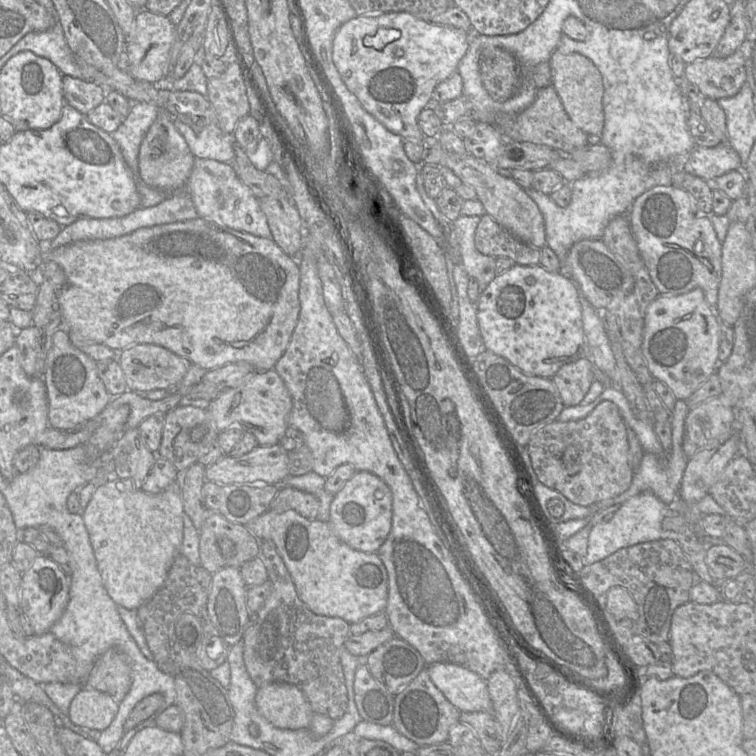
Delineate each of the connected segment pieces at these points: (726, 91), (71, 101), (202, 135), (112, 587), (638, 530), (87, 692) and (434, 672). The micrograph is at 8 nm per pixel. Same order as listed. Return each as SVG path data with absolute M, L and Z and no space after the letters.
M748 39L732 55L719 58L714 55L686 65L690 83L713 100L736 95L747 80L747 61L753 41Z
M63 75L62 91L65 103L87 116L105 102L106 90L94 82Z
M173 119L173 122L195 158L232 164L236 154L233 134L224 133L219 125L206 125L201 131L195 131L180 120Z
M110 479L97 485L82 517L103 585L117 606L136 611L163 585L175 557L181 553L184 514L177 479L158 494L148 494L134 487L129 479Z
M643 491L623 502L613 517L607 522L596 524L590 531L586 555L583 565L590 565L617 550L638 543L661 539L662 519L667 513L668 506L660 501L651 491Z
M83 687L72 700L67 715L77 726L103 731L109 727L118 711L119 703L110 695Z
M454 663L427 664L432 682L461 712L492 712L487 681L477 673Z

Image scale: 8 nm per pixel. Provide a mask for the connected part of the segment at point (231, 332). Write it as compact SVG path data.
M200 217L169 224L140 228L129 234L104 240L79 241L54 250L43 251L42 261L34 276L42 276L53 285L60 306L63 325L83 337L108 346L113 350L123 350L135 344L155 344L186 358L206 370L234 362L247 362L256 371L267 371L274 366L284 354L297 325L300 302L300 269L298 260L287 255L273 239L254 236L222 225L215 225Z

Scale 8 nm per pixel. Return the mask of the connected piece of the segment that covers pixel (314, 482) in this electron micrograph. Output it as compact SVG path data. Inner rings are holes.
M311 471L302 476L288 475L284 480L275 484L278 489L292 487L300 491L313 494L320 502L320 508L317 515L317 520L329 523L330 521L330 506L334 495L331 495L325 490L326 478Z

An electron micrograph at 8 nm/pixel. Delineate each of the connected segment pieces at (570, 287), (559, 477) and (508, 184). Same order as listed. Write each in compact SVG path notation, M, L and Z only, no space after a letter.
M516 264L490 282L481 293L476 307L478 326L486 349L503 357L525 374L551 379L562 366L584 358L585 334L578 286L559 272L549 272L539 265Z
M608 400L600 402L583 419L555 420L536 430L527 450L538 481L580 506L596 505L623 493L633 479L627 424L617 405Z
M444 151L439 165L450 168L462 183L472 186L486 213L512 235L541 250L547 246L545 222L538 205L512 178L500 175L494 168L495 164L489 164L468 152L465 156L459 156Z

